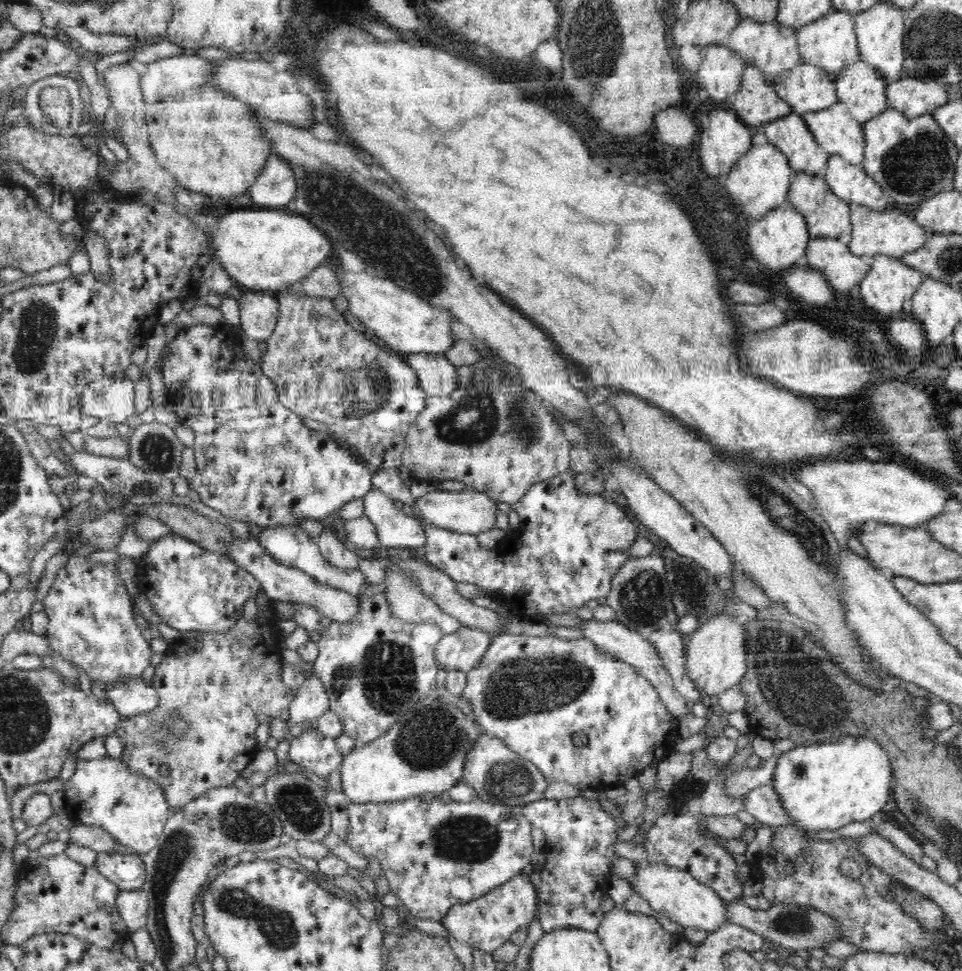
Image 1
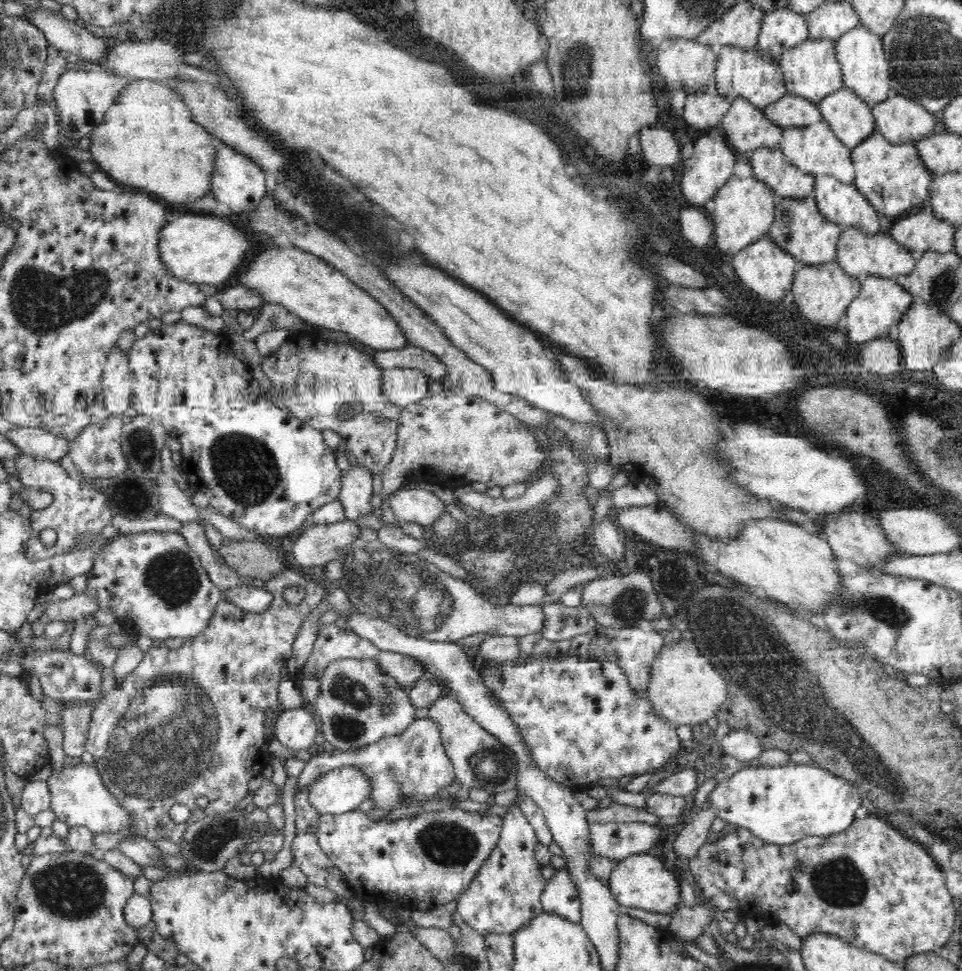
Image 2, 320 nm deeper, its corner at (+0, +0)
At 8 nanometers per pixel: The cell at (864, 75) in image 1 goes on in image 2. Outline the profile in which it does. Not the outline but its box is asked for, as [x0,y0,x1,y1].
[819,86,876,149]

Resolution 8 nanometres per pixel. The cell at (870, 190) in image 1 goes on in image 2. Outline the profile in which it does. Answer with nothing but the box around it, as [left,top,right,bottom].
[813,174,878,233]

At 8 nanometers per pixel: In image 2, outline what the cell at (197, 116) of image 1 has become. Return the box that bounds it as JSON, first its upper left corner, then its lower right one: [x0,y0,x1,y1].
[89,79,219,204]

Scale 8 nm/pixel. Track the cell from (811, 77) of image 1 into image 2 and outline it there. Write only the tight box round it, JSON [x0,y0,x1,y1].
[763,94,823,129]

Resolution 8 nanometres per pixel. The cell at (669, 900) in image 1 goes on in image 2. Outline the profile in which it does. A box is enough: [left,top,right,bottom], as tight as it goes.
[609,853,682,914]

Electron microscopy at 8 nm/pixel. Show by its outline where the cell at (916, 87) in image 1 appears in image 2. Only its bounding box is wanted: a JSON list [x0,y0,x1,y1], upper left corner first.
[871,93,935,143]

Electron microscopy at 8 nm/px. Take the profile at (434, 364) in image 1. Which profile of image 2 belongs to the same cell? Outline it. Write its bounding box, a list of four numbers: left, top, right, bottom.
[384,367,429,408]

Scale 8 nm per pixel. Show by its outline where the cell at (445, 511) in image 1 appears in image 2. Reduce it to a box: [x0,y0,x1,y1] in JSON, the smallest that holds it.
[388,484,448,526]

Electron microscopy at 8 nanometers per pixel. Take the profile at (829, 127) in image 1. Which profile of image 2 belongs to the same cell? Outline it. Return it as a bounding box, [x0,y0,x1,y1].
[778,118,856,184]

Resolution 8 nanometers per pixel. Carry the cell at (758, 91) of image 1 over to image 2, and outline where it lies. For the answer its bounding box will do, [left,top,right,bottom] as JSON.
[721,96,785,156]

